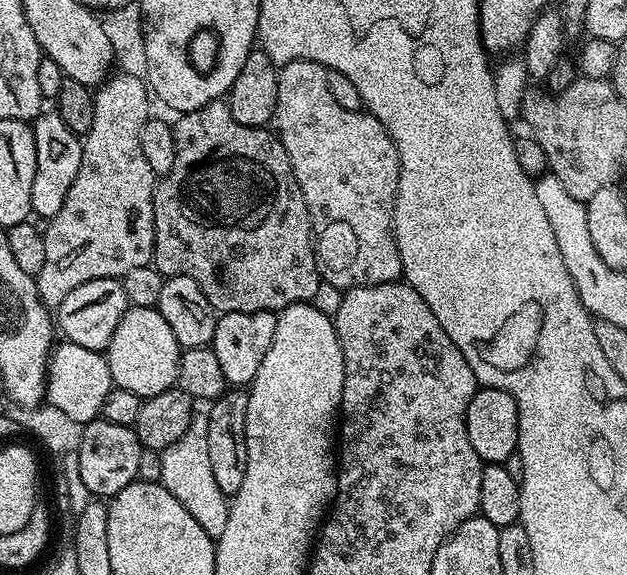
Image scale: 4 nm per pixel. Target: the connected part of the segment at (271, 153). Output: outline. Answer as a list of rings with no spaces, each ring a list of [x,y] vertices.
[[[215,101],[200,109],[179,114],[173,120],[174,140],[176,141],[176,161],[172,161],[172,169],[157,180],[154,189],[154,257],[152,265],[163,277],[183,275],[192,277],[200,289],[204,289],[204,297],[213,305],[215,311],[225,313],[256,313],[257,311],[282,312],[293,303],[308,303],[315,297],[320,284],[318,274],[318,257],[314,254],[314,229],[310,225],[308,205],[304,201],[304,193],[300,193],[300,185],[294,176],[292,165],[288,161],[288,153],[282,140],[273,130],[266,127],[249,127],[240,125],[236,117],[232,117],[229,102]]]

